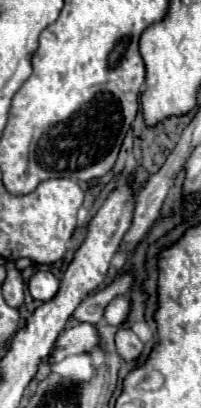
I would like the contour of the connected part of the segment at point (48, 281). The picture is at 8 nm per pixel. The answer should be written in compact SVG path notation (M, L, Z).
M38 269L28 281L28 291L38 301L52 299L56 295L58 287L60 287L60 281L48 269Z

